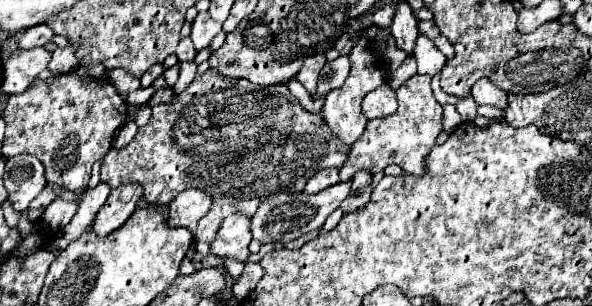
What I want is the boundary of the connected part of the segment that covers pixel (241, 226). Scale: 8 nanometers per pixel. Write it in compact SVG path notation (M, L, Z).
M234 213L222 221L216 239L210 243L210 253L216 257L232 257L246 263L246 257L250 255L250 241L250 219L244 213Z

